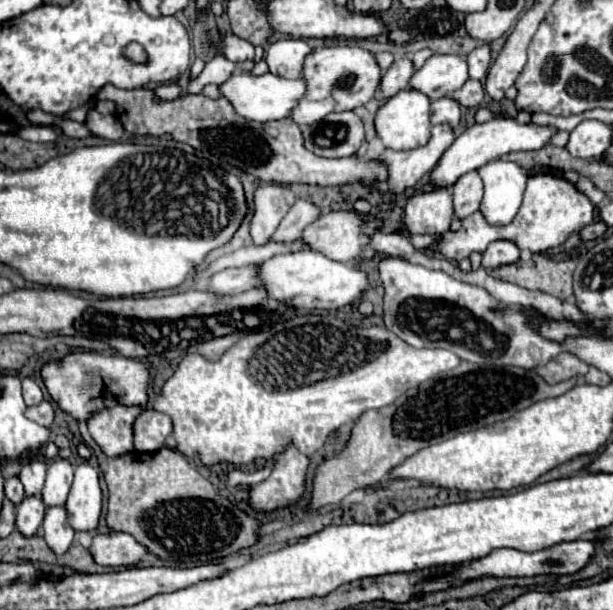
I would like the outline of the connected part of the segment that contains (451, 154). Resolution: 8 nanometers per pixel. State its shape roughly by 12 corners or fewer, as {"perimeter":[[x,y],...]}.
{"perimeter":[[489,120],[467,128],[429,172],[451,188],[459,176],[509,152],[539,150],[557,128]]}

